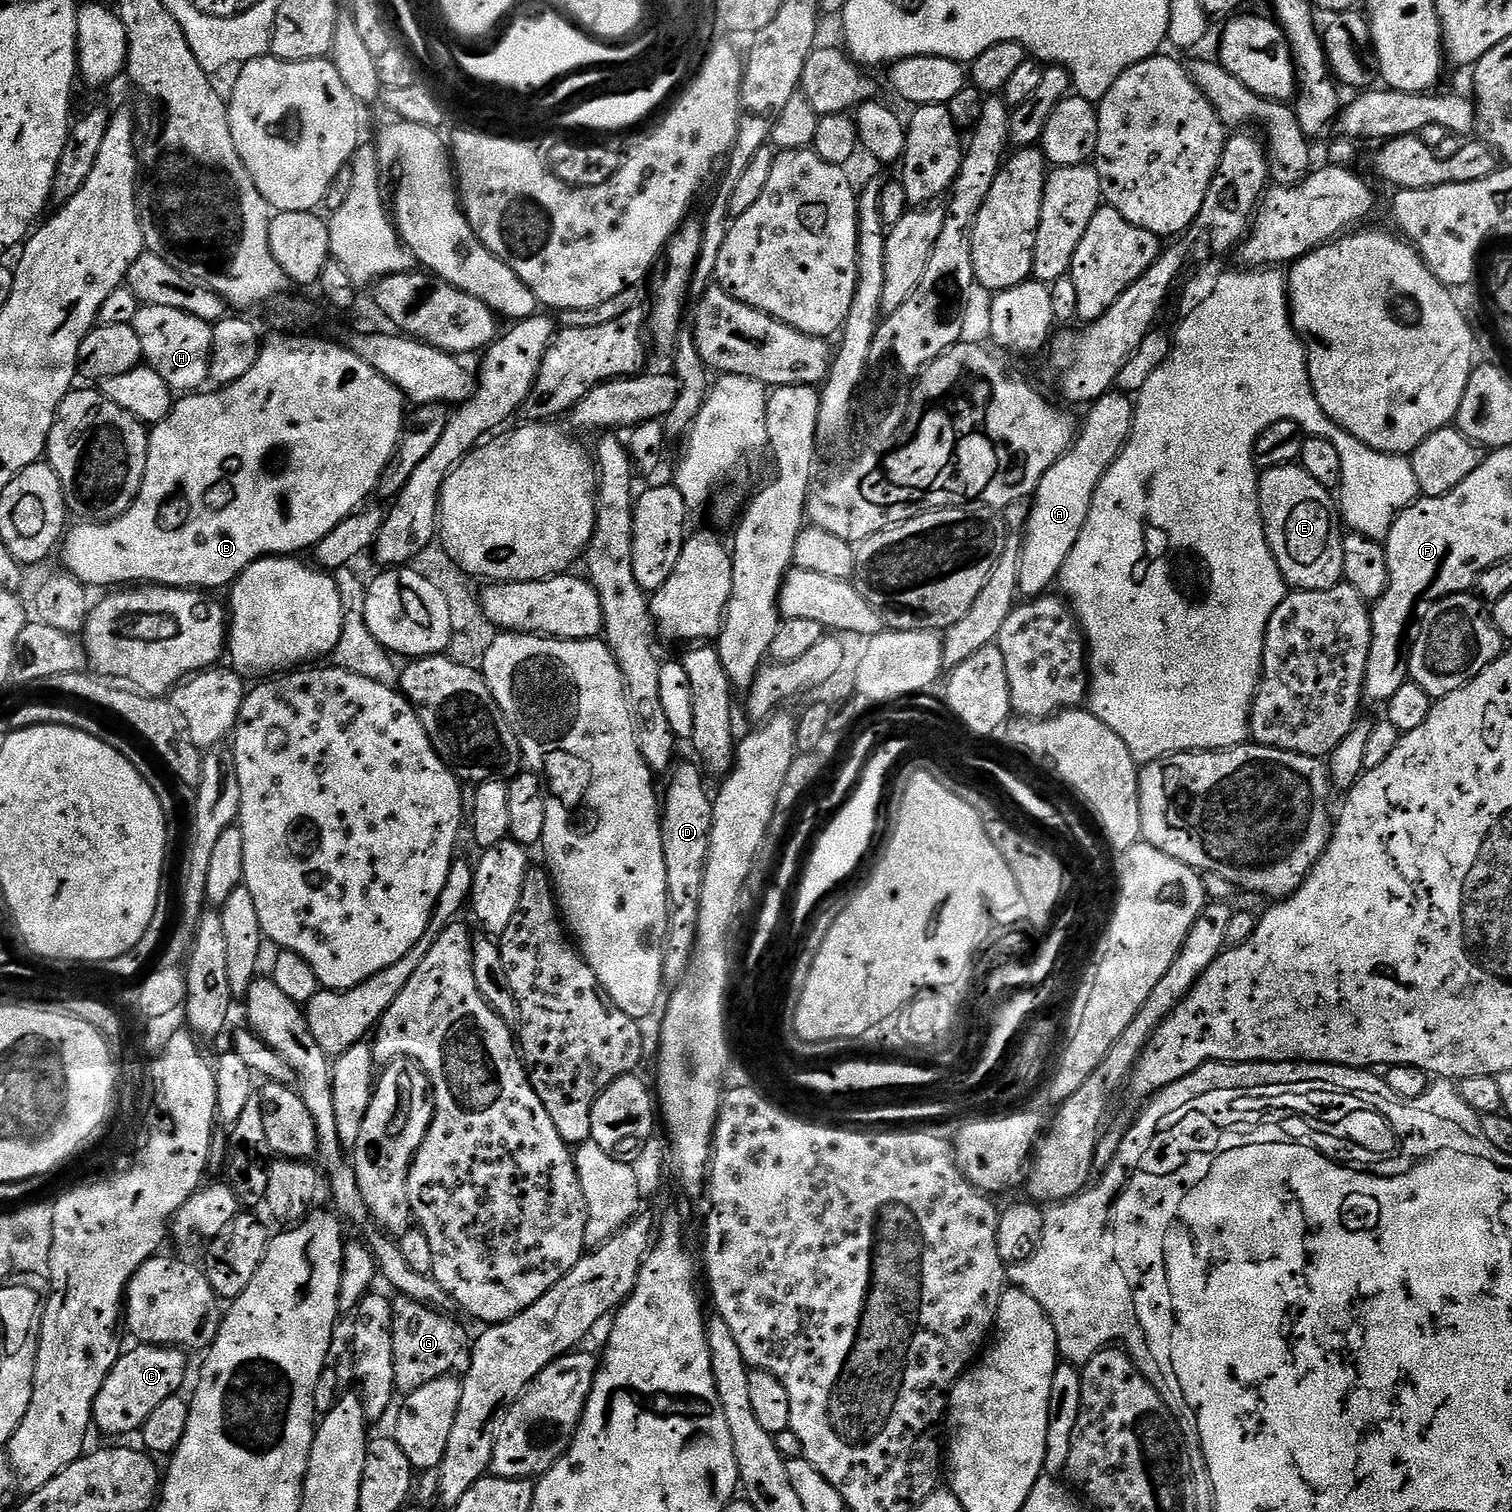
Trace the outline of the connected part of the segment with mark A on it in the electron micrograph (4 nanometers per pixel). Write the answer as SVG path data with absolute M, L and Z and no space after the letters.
M1119 390L1107 392L1091 405L1090 411L1092 413L1085 418L1084 424L1082 420L1079 425L1078 435L1068 453L1042 474L1042 482L1038 482L1031 497L1028 527L1020 545L1018 582L1021 597L1045 595L1051 589L1048 587L1057 583L1066 558L1070 558L1070 550L1074 550L1074 542L1078 542L1078 534L1082 534L1082 526L1086 526L1098 482L1102 482L1106 470L1116 461L1128 440L1134 404L1125 393Z

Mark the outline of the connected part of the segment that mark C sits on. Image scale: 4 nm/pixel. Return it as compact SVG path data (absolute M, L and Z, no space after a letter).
M140 1344L133 1352L125 1351L118 1358L114 1370L110 1370L110 1374L94 1402L92 1419L95 1427L101 1428L108 1436L124 1436L127 1432L139 1433L140 1429L144 1427L146 1418L150 1418L150 1414L154 1414L154 1410L158 1410L158 1406L162 1406L162 1402L166 1402L166 1398L177 1395L181 1391L184 1375L188 1372L188 1360L184 1356L187 1355L179 1348L155 1344Z

